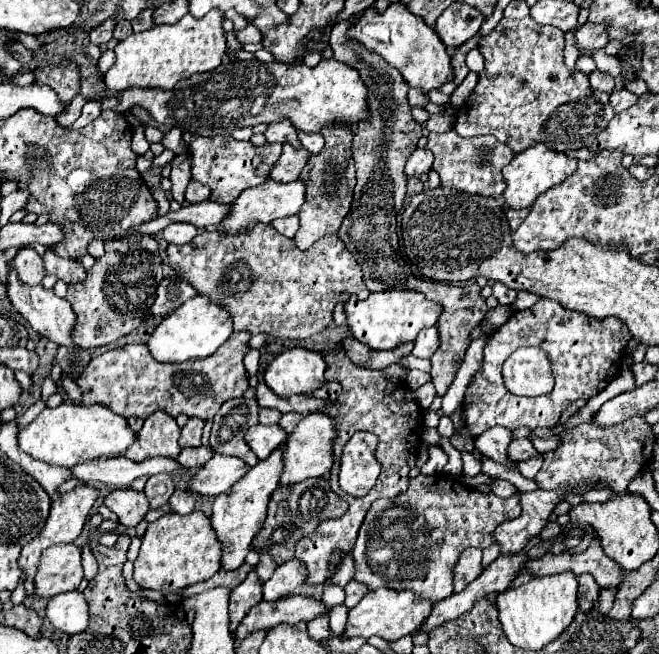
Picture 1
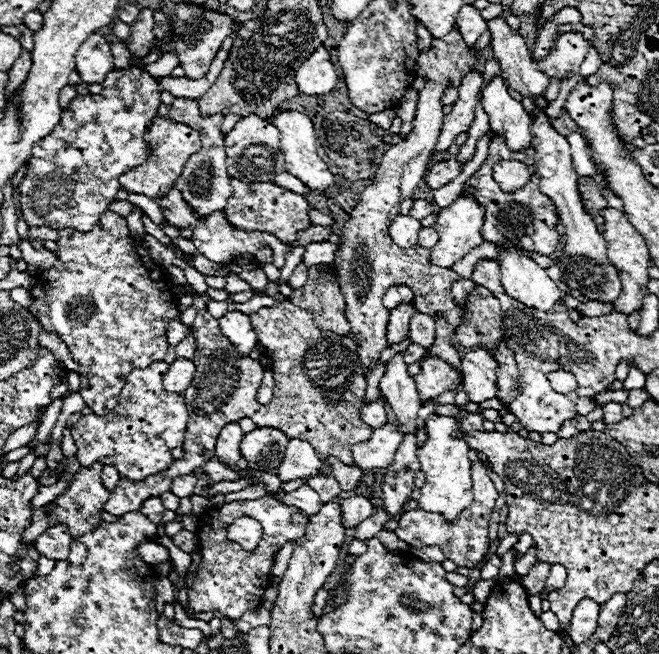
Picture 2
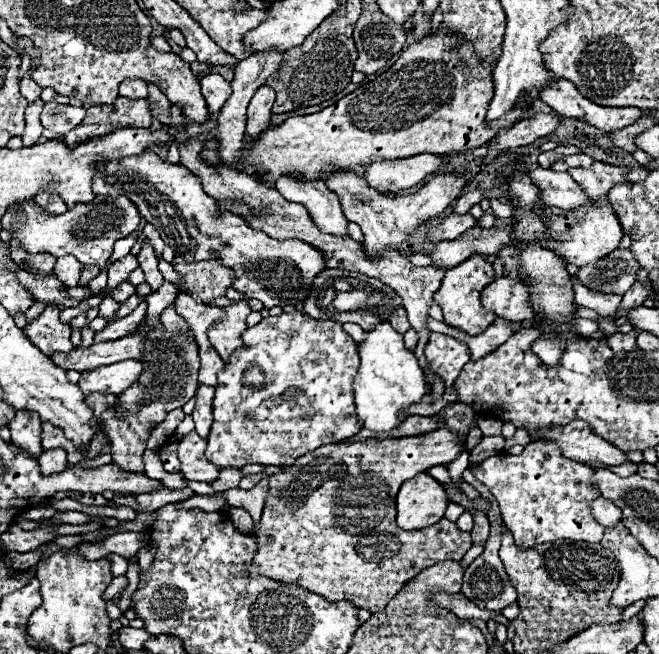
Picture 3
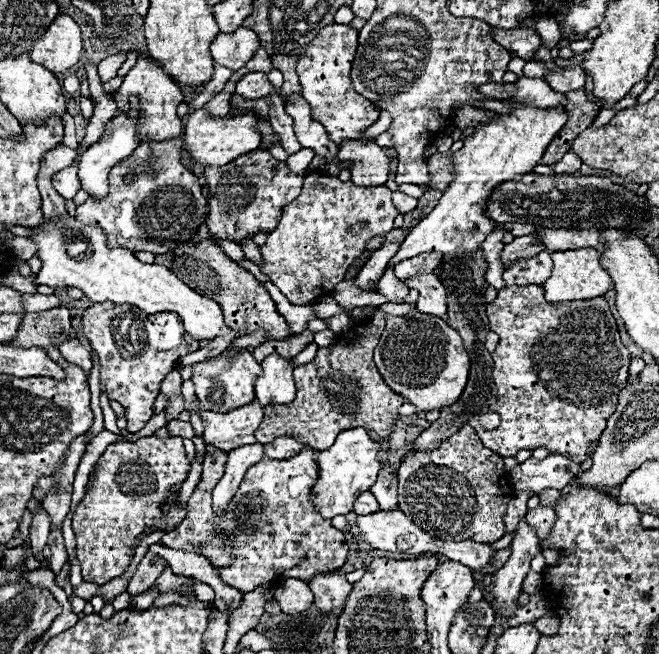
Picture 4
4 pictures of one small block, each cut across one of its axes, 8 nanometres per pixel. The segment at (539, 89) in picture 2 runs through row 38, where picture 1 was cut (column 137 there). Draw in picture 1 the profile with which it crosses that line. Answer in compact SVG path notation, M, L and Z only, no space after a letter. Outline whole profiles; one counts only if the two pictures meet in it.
M114 490L106 496L104 504L118 516L120 524L128 528L134 528L150 510L144 492L136 490Z

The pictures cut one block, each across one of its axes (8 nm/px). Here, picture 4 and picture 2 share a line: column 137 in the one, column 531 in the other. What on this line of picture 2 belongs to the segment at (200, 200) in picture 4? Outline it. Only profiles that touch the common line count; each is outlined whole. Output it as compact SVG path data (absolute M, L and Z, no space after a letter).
M498 134L492 138L488 158L480 166L480 170L466 182L466 186L476 188L476 200L480 200L480 204L484 204L486 212L488 212L488 216L484 218L484 228L482 228L484 240L492 242L492 244L520 244L528 252L552 256L556 250L556 244L558 244L558 232L556 232L558 212L556 212L554 202L546 194L540 192L540 178L536 176L536 172L532 172L530 182L522 190L512 192L512 194L502 192L492 178L492 166L500 160L518 160L526 166L534 166L532 156L526 156L522 152L512 152L506 146L504 138Z

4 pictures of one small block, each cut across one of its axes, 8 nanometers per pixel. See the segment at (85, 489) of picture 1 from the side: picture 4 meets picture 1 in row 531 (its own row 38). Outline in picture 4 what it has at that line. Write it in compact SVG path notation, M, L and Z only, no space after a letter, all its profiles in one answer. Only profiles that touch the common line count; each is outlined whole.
M60 14L42 40L34 44L30 58L54 74L76 66L82 58L82 32L78 24L70 16Z

